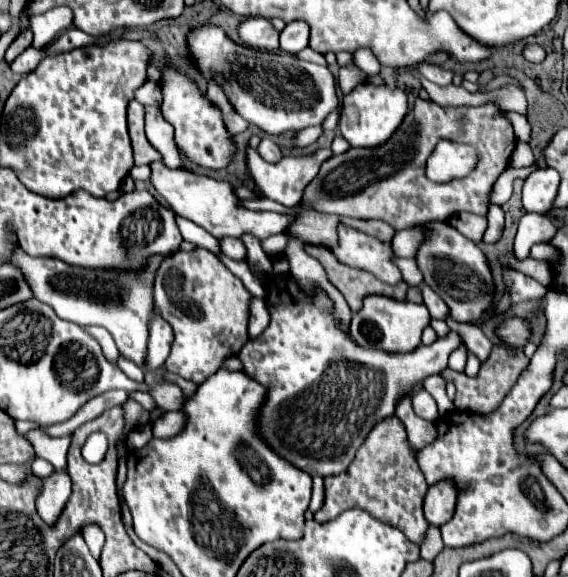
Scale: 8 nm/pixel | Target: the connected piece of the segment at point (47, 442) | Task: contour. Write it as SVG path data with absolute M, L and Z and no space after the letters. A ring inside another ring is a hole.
M31 429L25 433L25 439L33 445L35 455L49 461L55 471L65 473L67 471L67 449L69 449L69 437L49 437L41 429Z

